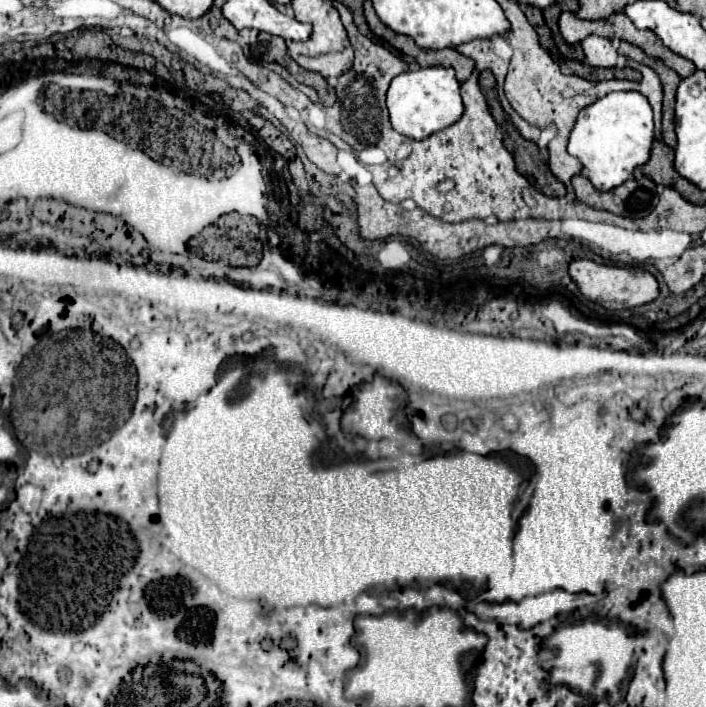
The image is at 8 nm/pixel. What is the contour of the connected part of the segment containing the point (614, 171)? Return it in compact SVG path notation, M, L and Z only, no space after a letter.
M614 91L596 99L592 105L580 109L568 139L568 153L580 159L582 175L588 177L598 191L610 191L622 185L638 165L648 161L652 139L654 139L654 123L648 99L638 91Z

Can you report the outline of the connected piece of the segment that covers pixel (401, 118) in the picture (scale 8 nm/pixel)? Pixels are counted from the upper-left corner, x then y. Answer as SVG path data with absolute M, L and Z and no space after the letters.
M440 65L422 67L418 71L404 71L396 75L388 87L386 105L390 111L392 127L410 139L424 139L430 133L436 133L456 123L464 111L460 99L460 83L454 75L454 69Z

